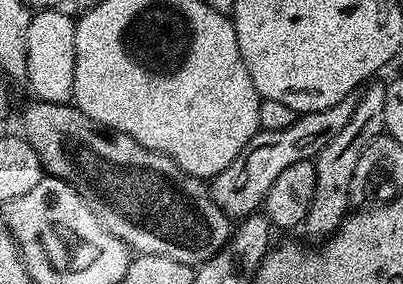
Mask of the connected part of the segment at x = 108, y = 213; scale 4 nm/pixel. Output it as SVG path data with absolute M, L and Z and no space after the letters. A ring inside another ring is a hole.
M32 100L24 110L22 134L34 152L38 152L45 171L51 177L66 180L66 184L74 187L88 202L89 208L98 216L102 225L118 240L126 243L129 251L150 256L170 256L170 260L178 260L195 268L201 262L210 260L210 256L218 253L232 237L233 223L222 212L222 208L218 208L211 189L201 179L186 173L164 154L138 144L138 140L130 136L105 133L97 123L91 122L81 110L77 110L75 105Z

